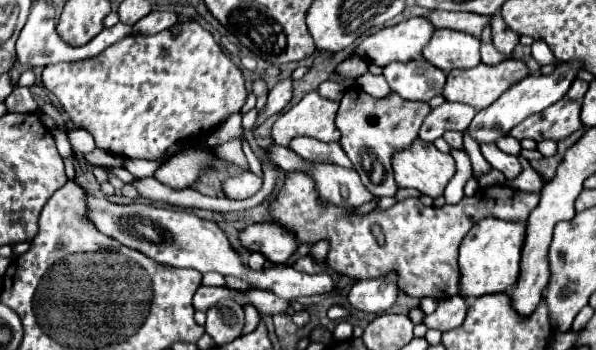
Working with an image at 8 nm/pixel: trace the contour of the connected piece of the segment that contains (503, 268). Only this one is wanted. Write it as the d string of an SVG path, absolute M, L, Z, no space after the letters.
M487 217L465 235L459 247L459 295L481 297L509 291L519 277L519 259L525 239L525 223L505 223L495 217Z

